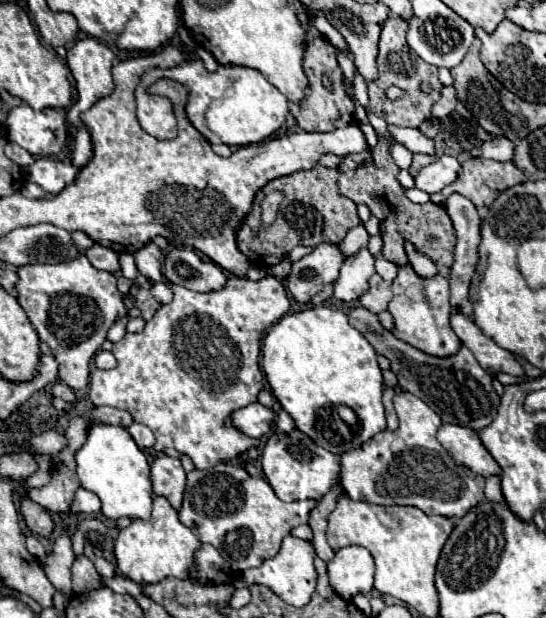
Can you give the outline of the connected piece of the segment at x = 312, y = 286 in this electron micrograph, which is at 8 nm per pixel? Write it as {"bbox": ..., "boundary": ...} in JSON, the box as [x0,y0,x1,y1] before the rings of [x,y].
{"bbox":[288,243,342,303],"boundary":[[[320,243],[298,263],[288,275],[288,289],[298,303],[308,303],[324,285],[338,279],[342,267],[342,251],[336,243]]]}

